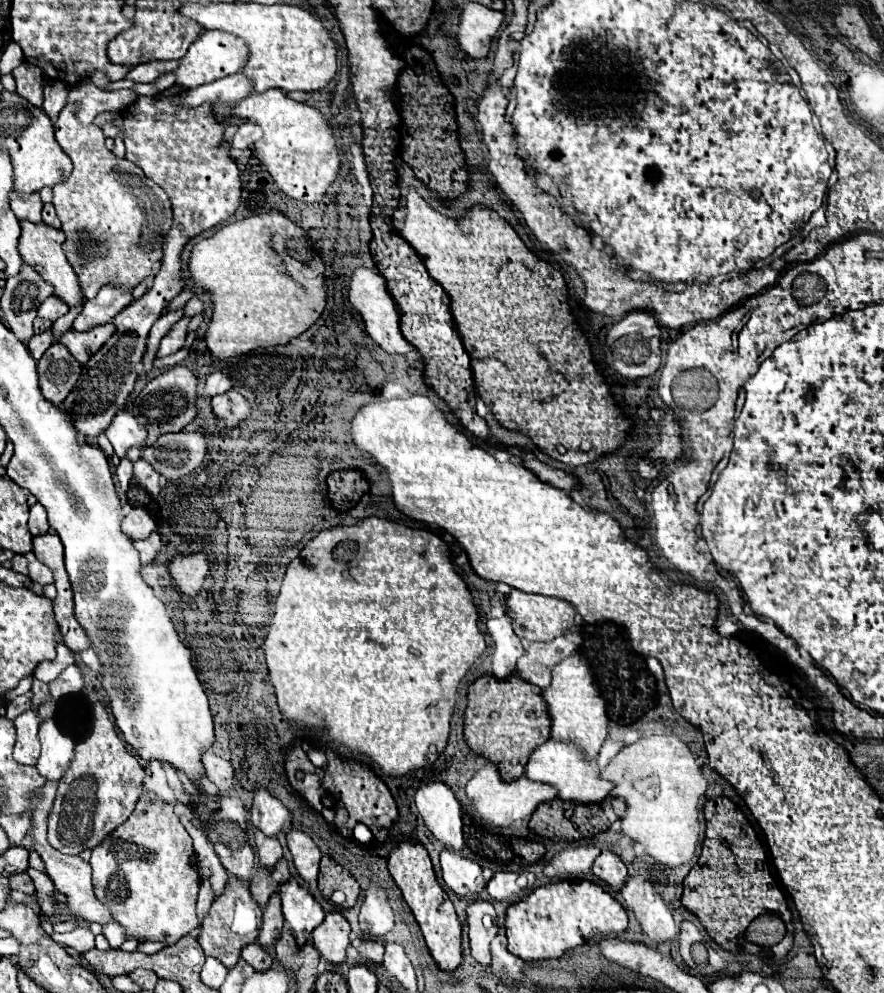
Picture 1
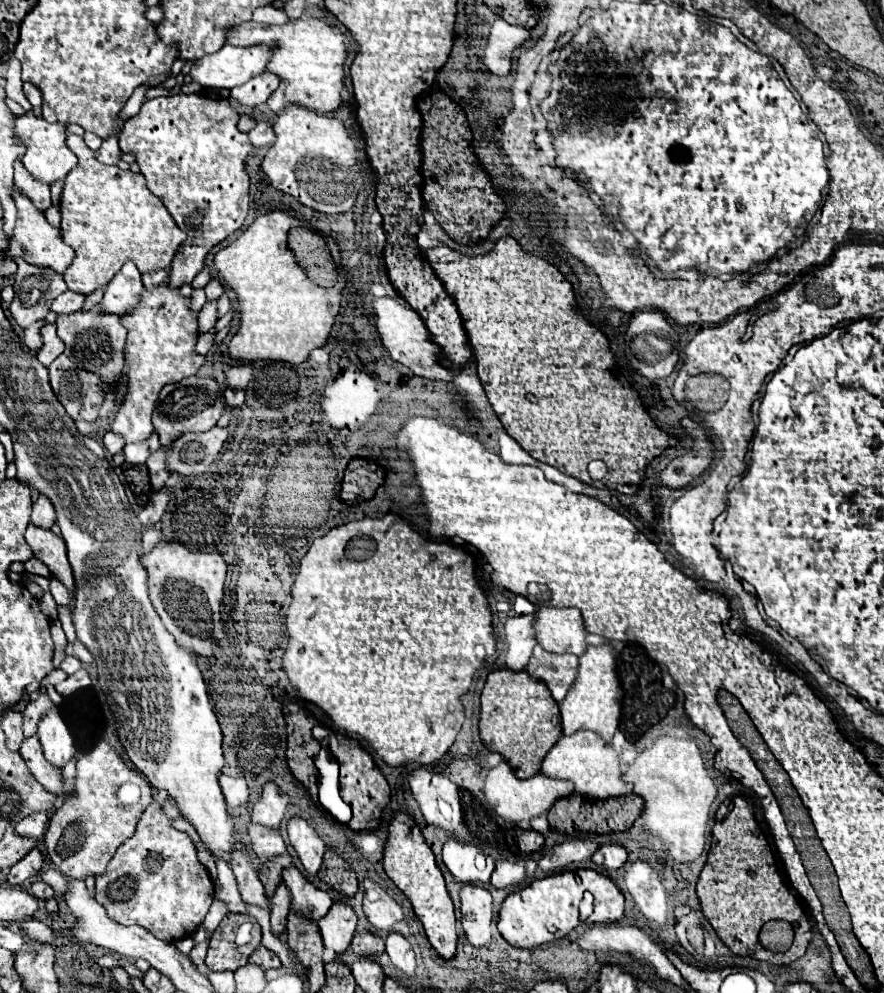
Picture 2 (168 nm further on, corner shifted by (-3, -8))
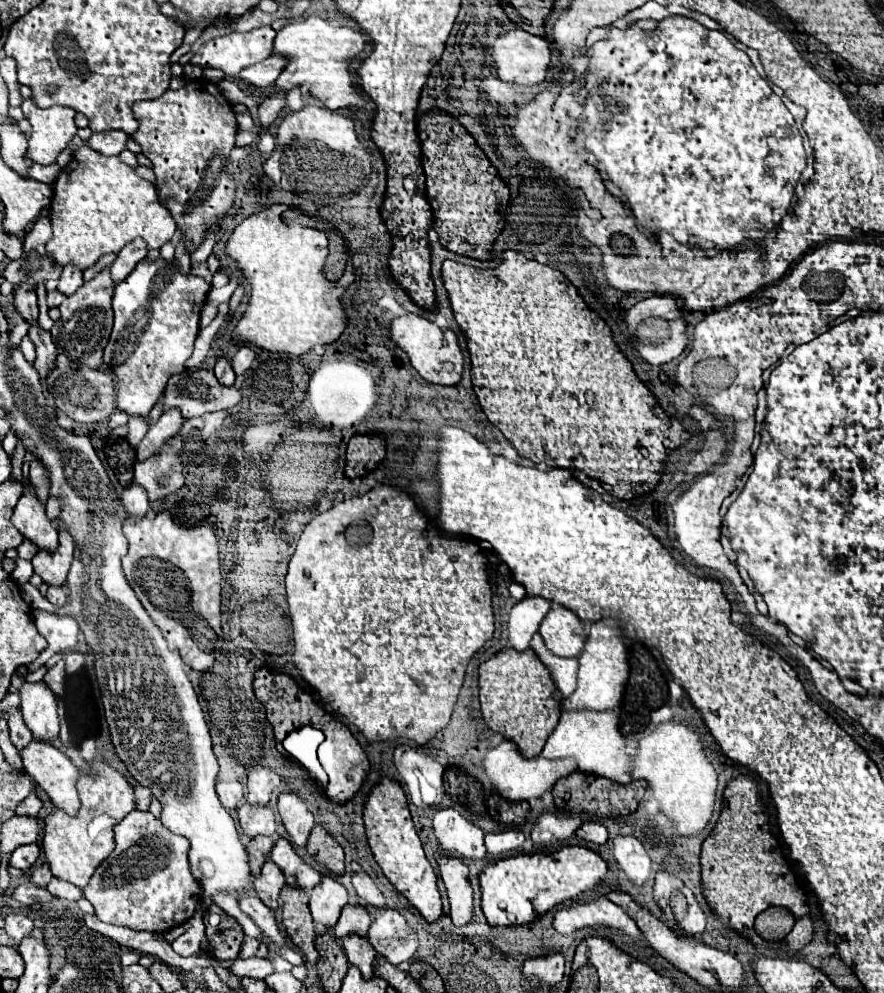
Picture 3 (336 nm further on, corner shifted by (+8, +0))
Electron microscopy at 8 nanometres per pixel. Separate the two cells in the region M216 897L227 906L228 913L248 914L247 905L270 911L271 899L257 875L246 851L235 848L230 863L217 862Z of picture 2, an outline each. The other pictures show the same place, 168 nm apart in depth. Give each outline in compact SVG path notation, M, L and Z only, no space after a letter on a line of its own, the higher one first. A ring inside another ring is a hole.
M235 848L230 867L237 880L239 893L246 905L253 905L270 911L271 899L267 897L265 887L257 875L257 866L252 864L246 851Z
M217 862L216 897L227 906L228 913L248 914L247 905L241 899L237 880L232 872L230 863Z

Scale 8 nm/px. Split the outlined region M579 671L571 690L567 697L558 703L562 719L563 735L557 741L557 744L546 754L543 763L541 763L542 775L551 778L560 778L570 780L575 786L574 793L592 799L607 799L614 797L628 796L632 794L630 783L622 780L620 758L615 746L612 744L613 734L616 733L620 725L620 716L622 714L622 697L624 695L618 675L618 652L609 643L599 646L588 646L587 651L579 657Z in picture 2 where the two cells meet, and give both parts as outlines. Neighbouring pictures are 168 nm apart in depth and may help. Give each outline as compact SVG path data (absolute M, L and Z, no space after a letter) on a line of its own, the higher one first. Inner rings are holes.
M609 643L588 646L579 657L579 671L567 697L558 703L562 719L563 735L577 731L594 731L610 742L620 725L622 697L624 695L618 675L618 652Z
M577 731L570 736L561 735L557 744L546 754L541 763L542 775L570 780L575 786L574 793L592 799L607 799L632 794L630 783L622 780L619 754L612 741L606 742L597 732Z

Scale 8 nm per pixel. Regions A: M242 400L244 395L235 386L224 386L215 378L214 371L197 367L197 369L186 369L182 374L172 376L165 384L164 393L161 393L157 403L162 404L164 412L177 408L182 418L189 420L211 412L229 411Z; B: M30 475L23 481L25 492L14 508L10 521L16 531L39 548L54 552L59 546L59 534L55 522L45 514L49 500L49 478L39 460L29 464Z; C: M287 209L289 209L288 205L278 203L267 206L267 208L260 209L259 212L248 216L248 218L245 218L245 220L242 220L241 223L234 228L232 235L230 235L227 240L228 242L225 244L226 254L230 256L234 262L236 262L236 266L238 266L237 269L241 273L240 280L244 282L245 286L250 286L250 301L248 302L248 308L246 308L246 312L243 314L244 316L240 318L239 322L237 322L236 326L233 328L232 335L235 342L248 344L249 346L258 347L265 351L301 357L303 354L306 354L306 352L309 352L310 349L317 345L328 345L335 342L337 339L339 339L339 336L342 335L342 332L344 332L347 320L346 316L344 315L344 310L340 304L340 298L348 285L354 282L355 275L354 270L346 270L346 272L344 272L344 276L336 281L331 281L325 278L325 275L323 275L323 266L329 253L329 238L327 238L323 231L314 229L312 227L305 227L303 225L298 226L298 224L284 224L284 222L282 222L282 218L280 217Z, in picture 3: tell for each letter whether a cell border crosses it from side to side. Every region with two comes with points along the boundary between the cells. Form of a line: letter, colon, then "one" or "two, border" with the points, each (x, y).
A: one
B: two, border (27, 480), (36, 498), (44, 504)
C: one

